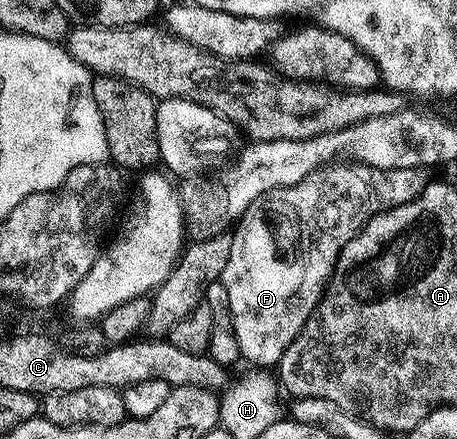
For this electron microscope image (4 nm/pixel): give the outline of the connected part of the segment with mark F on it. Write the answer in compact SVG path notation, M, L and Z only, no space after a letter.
M363 165L359 169L333 169L333 173L325 173L325 177L307 175L301 182L294 186L285 186L282 189L272 190L253 205L247 207L246 211L236 222L237 229L232 230L233 242L231 243L230 258L226 267L220 275L221 284L227 287L227 299L229 300L229 317L233 320L233 337L237 340L237 351L242 358L246 357L253 367L273 367L280 362L281 356L287 351L287 347L299 335L303 323L313 313L313 308L323 296L323 290L330 280L333 267L337 264L337 257L341 249L349 240L357 236L361 229L375 215L387 212L394 205L401 205L414 196L415 189L409 185L400 185L397 181L392 181L390 174L381 169L370 169Z

